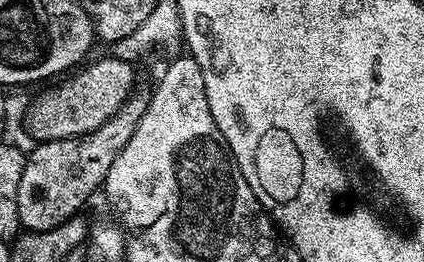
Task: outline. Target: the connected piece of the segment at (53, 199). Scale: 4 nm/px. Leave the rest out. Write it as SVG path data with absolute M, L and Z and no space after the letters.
M133 93L93 133L78 139L54 139L48 143L36 142L35 148L26 152L21 169L21 182L17 184L17 213L19 226L24 232L48 231L65 221L76 218L87 203L87 198L107 182L107 174L117 161L117 153L129 145L129 137L145 117L148 96Z

